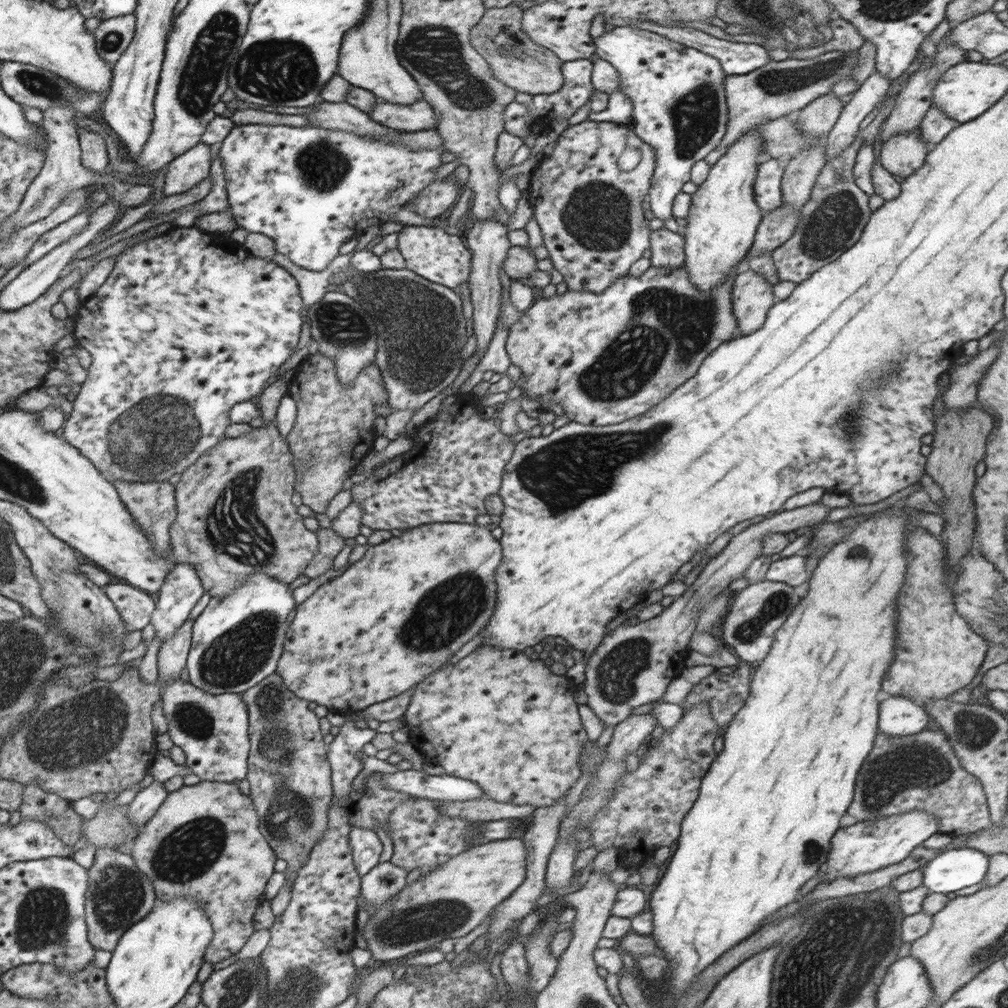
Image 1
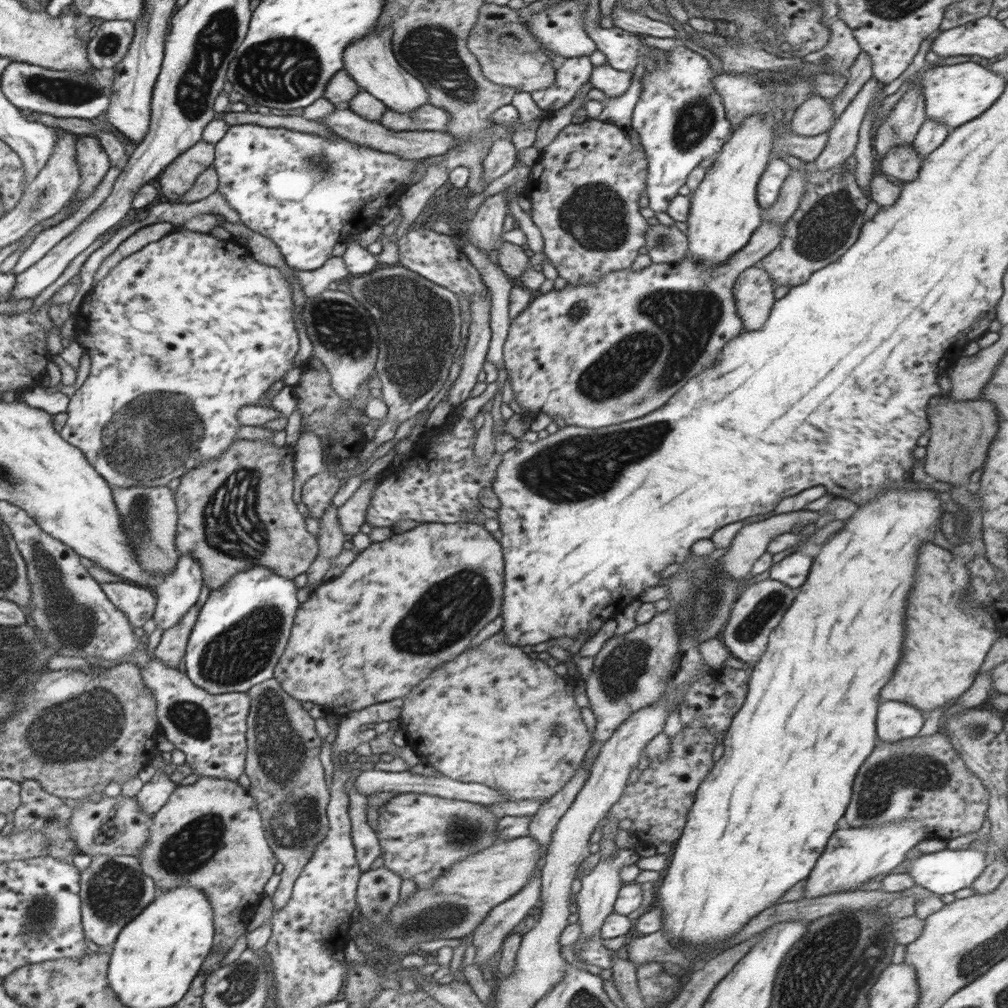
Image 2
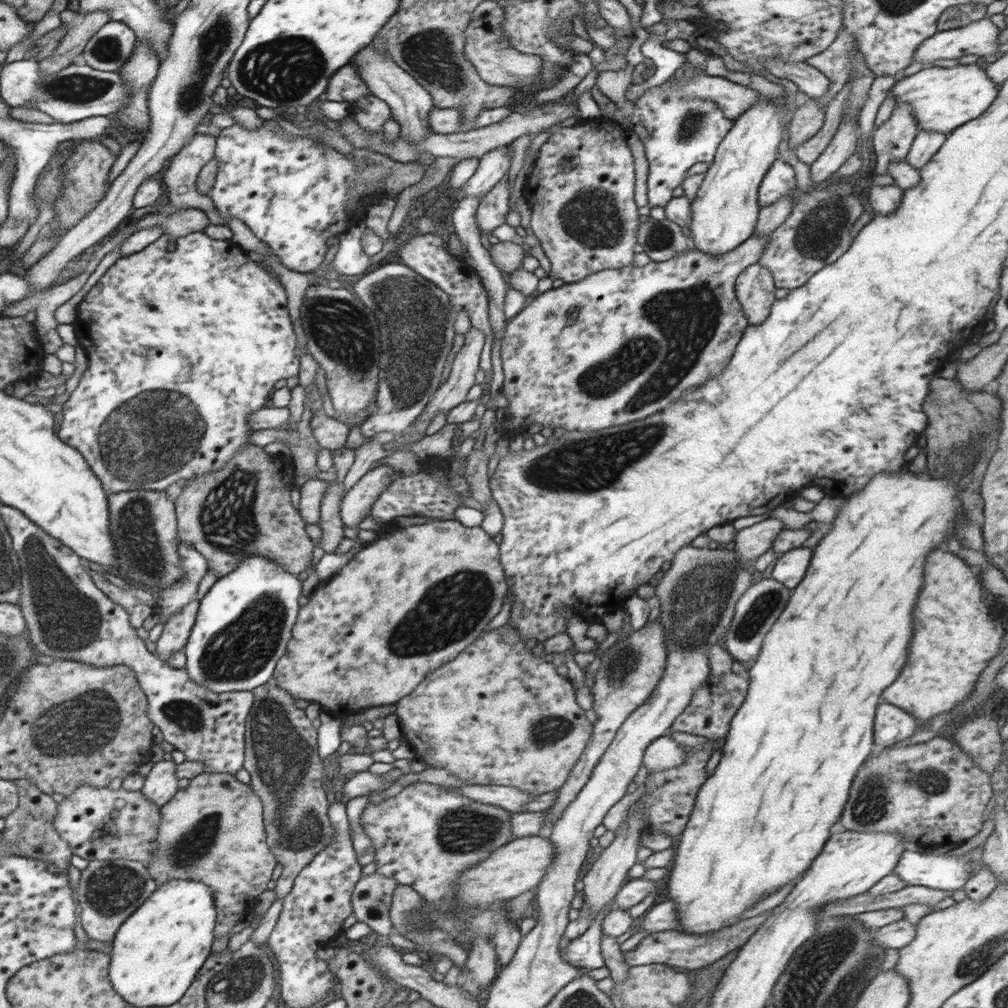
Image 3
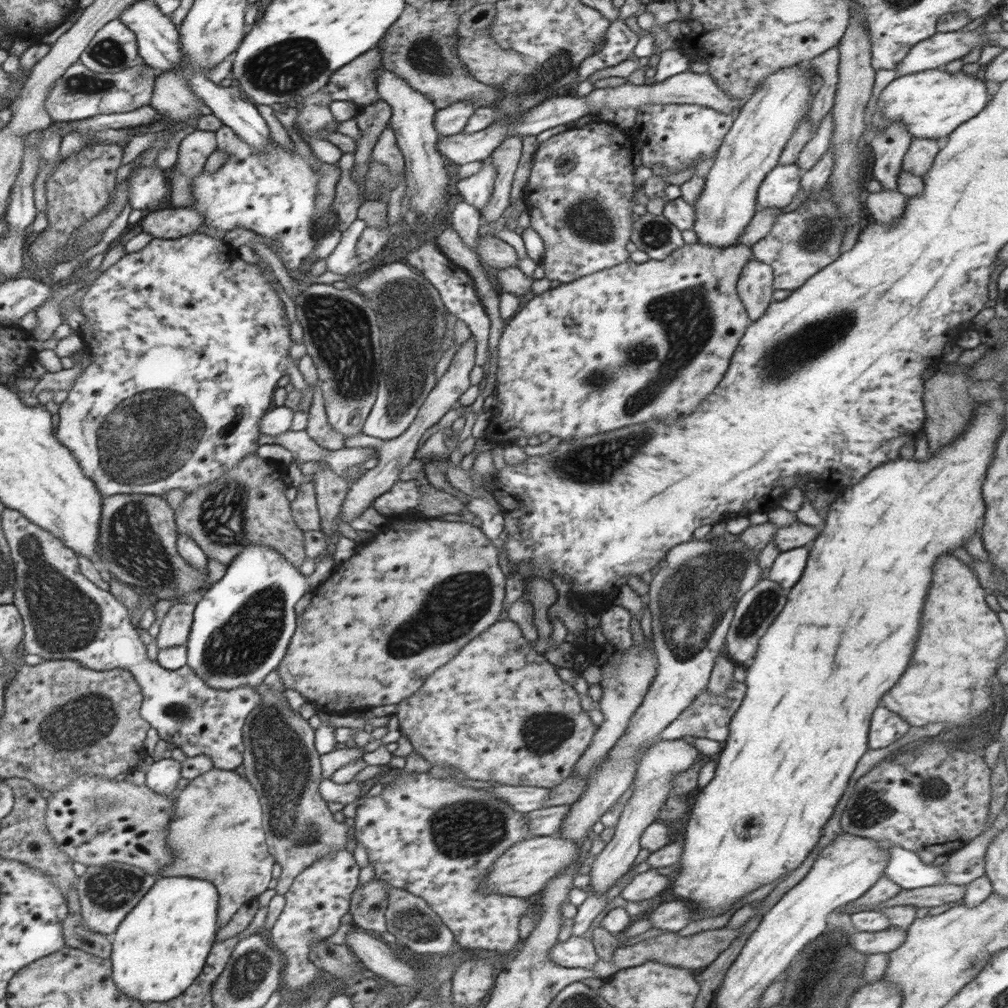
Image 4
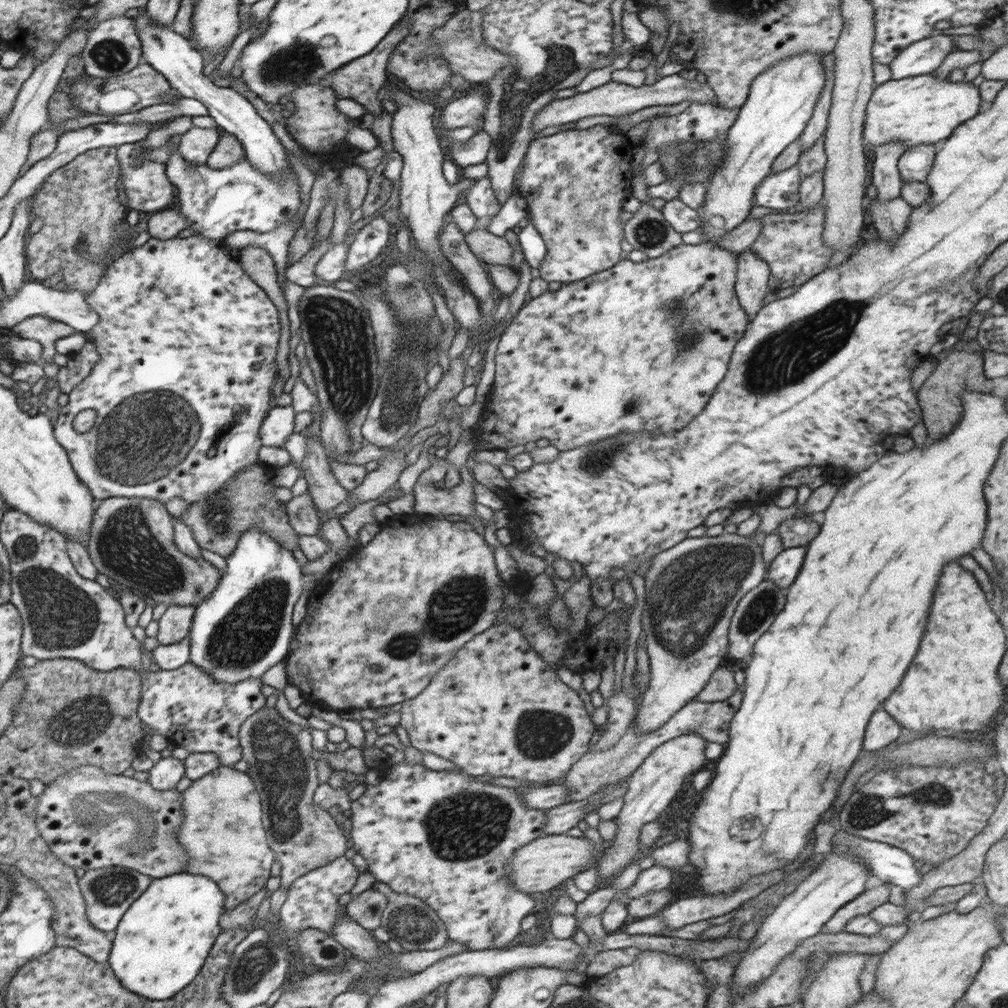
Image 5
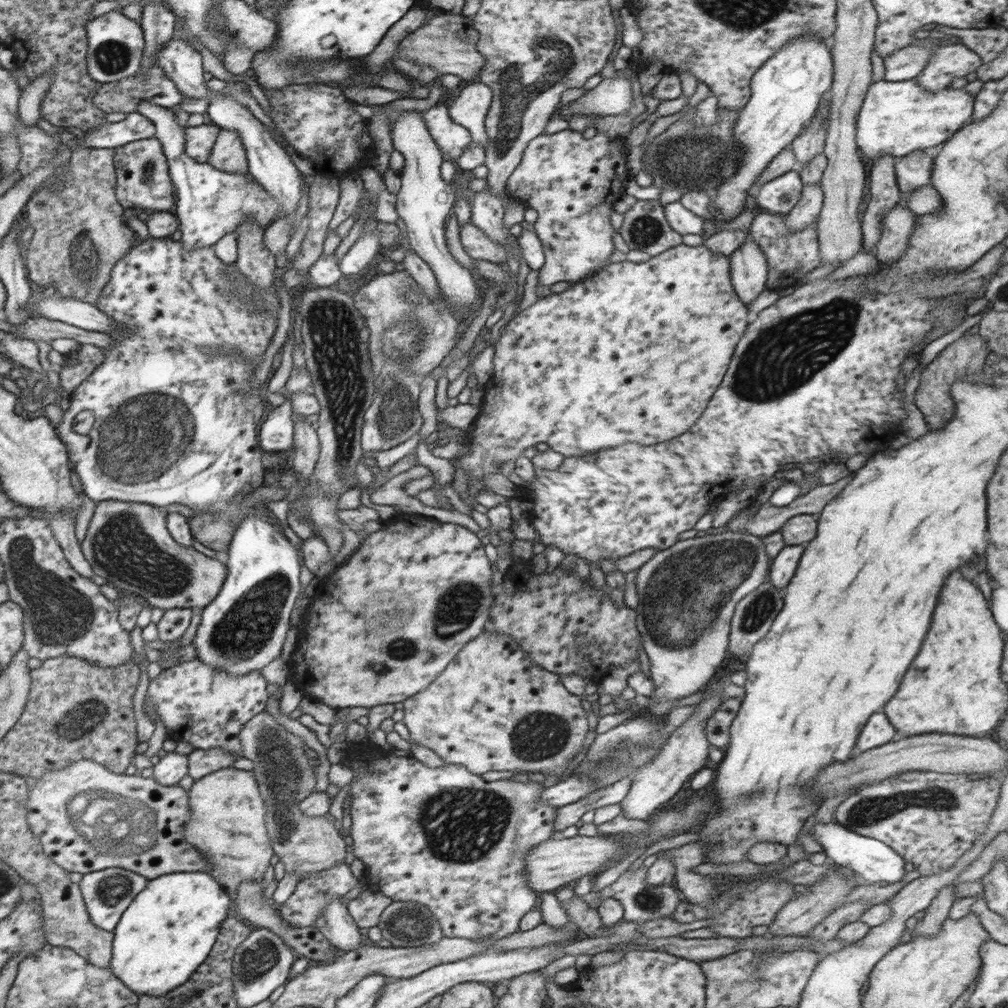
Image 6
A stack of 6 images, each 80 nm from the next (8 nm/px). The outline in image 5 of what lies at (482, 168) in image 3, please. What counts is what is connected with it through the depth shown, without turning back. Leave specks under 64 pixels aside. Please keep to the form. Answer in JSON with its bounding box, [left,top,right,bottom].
[464,176,501,222]

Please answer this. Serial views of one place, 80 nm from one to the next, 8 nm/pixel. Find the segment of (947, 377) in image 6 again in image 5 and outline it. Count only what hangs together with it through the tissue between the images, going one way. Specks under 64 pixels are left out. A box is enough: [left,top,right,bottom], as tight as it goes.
[917,344,994,440]

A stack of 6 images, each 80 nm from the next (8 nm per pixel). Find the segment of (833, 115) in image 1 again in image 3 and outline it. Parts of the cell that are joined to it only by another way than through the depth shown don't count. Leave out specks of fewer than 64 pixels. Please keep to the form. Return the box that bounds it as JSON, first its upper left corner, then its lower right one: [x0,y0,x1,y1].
[789,98,825,154]

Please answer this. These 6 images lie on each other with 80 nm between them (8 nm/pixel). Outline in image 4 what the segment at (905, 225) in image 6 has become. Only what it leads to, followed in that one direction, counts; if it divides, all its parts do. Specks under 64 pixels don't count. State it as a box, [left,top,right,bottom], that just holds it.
[863,191,907,225]

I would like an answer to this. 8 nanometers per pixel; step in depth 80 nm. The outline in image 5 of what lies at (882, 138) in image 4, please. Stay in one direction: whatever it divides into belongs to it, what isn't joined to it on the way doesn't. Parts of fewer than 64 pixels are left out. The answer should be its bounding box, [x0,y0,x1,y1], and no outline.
[872,142,905,203]

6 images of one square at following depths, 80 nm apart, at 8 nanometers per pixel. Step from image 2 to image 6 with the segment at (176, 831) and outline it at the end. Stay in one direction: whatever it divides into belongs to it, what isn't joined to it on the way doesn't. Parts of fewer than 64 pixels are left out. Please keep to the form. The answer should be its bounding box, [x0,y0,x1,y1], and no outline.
[184,766,275,900]

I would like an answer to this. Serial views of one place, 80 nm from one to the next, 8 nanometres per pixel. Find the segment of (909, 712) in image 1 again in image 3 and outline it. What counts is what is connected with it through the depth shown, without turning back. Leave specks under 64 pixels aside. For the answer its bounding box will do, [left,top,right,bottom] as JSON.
[874,704,920,748]

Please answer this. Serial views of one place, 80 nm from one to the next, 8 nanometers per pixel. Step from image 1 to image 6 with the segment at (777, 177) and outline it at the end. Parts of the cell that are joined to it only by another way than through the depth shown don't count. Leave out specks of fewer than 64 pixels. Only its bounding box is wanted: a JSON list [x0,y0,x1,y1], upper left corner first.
[753,168,803,216]

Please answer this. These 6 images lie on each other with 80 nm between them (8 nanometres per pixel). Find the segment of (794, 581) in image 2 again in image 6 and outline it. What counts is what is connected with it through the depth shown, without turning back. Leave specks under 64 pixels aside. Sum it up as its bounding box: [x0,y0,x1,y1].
[768,543,807,588]

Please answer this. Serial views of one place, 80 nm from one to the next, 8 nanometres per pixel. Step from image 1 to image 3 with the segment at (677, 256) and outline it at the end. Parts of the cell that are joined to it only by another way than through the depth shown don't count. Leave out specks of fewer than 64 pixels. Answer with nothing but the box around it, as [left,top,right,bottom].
[636,219,691,263]

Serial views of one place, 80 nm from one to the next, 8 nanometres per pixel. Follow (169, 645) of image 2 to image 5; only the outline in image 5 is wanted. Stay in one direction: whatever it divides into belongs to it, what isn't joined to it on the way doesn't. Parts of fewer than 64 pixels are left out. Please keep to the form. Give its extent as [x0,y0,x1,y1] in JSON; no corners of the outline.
[155,605,195,645]

